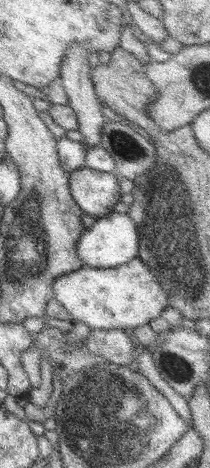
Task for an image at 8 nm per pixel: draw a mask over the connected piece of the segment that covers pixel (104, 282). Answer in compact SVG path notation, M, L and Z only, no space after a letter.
M135 257L132 261L115 268L100 269L84 266L69 274L61 275L53 282L51 294L53 299L62 304L63 308L73 316L73 321L79 321L90 326L91 330L123 329L131 332L134 328L147 325L151 319L161 316L162 312L168 307L167 294L161 288L161 283L155 279L153 271L145 266L139 257Z

